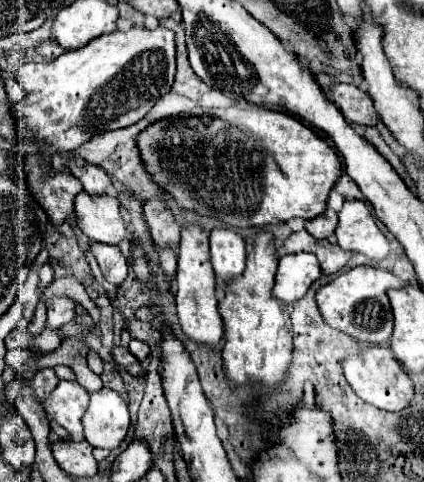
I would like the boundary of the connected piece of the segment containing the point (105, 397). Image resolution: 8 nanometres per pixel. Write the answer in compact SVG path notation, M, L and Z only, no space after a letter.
M104 387L90 395L90 405L82 417L82 425L84 437L92 447L112 451L124 441L128 433L128 405L116 391Z

